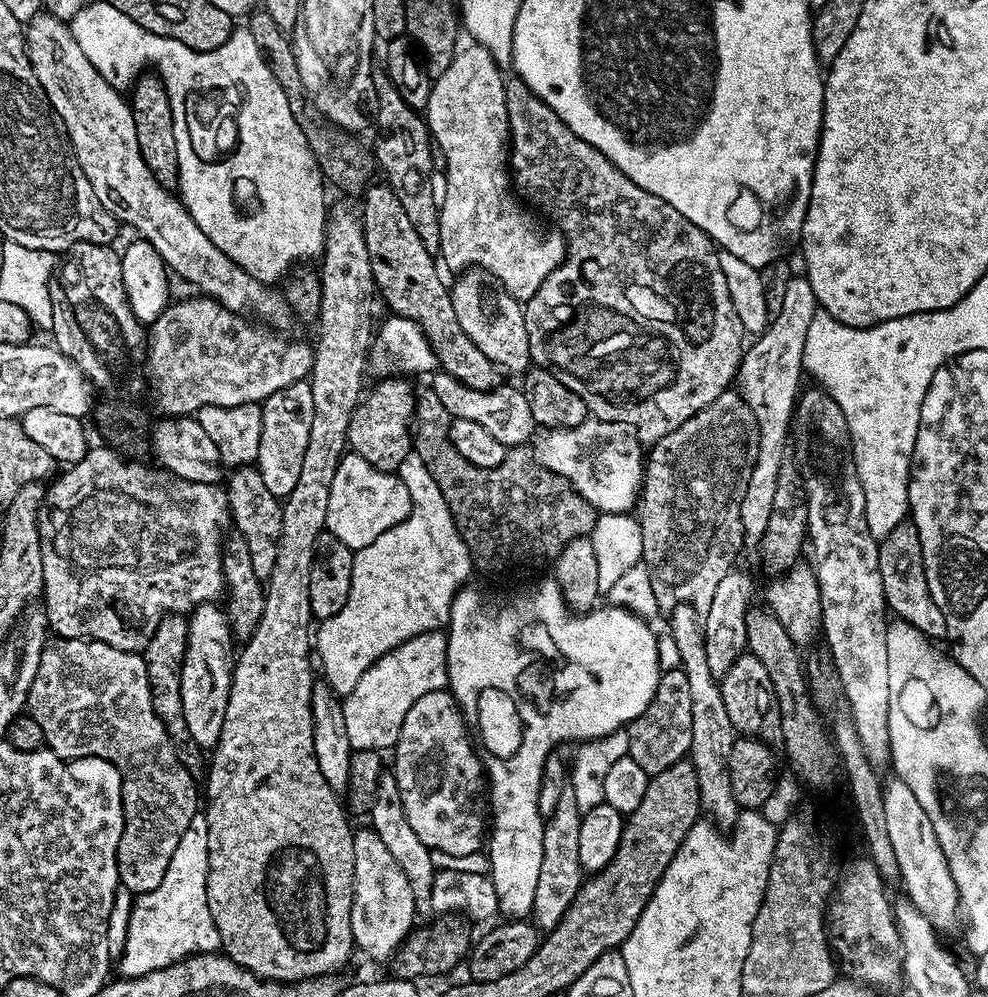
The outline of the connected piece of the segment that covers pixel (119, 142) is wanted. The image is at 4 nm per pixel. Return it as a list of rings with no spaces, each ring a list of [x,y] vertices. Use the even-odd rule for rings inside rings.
[[[41,14],[27,21],[22,35],[30,66],[56,112],[56,119],[64,125],[72,153],[78,158],[78,166],[82,166],[82,174],[86,174],[90,186],[94,186],[98,202],[102,202],[121,225],[129,224],[139,239],[154,246],[169,269],[203,295],[234,313],[247,314],[273,329],[284,330],[294,318],[285,293],[275,292],[275,287],[255,280],[225,252],[218,250],[195,225],[179,195],[156,181],[138,146],[131,103],[120,97],[123,96],[121,89],[110,86],[110,82],[90,66],[90,58],[86,58],[78,42],[74,42],[71,27],[65,21]]]

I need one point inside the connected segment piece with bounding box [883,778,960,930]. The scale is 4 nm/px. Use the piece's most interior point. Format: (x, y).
(924, 871)

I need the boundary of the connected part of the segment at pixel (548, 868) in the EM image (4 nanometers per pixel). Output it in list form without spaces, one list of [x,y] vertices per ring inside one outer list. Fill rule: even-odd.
[[[566,790],[562,798],[558,798],[558,806],[554,808],[554,814],[548,816],[544,822],[542,871],[538,874],[538,890],[534,890],[534,906],[531,914],[536,928],[544,934],[556,929],[562,914],[566,914],[570,902],[574,902],[574,898],[580,893],[580,885],[586,876],[578,854],[581,815],[574,794]]]

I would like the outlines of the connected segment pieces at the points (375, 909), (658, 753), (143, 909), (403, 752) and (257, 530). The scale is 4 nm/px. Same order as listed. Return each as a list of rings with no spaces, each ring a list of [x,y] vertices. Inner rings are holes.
[[[371,827],[357,831],[354,842],[354,903],[350,910],[350,926],[355,947],[360,948],[372,960],[391,961],[400,950],[400,945],[413,931],[412,919],[416,916],[418,902],[410,890],[410,882],[386,848],[386,842],[372,831]]]
[[[683,668],[660,673],[654,698],[638,718],[627,725],[629,736],[628,755],[646,770],[649,778],[685,759],[692,747],[692,715],[690,714],[690,682]]]
[[[197,814],[190,818],[186,834],[180,836],[180,848],[168,867],[166,878],[154,890],[135,897],[126,930],[124,952],[118,958],[119,975],[126,980],[142,978],[154,970],[176,964],[184,957],[201,952],[216,952],[220,935],[210,918],[206,898],[208,877],[208,818]]]
[[[451,691],[422,694],[410,706],[394,746],[394,775],[410,827],[433,853],[465,856],[485,847],[486,769],[475,751],[466,717]]]
[[[239,465],[231,469],[230,475],[226,480],[226,491],[228,494],[228,510],[231,523],[236,524],[239,539],[244,541],[248,548],[248,557],[254,566],[254,574],[261,578],[272,575],[274,570],[274,558],[278,558],[278,542],[280,541],[280,531],[282,530],[282,504],[274,494],[266,487],[266,482],[262,482],[262,474],[259,468],[253,465]]]

